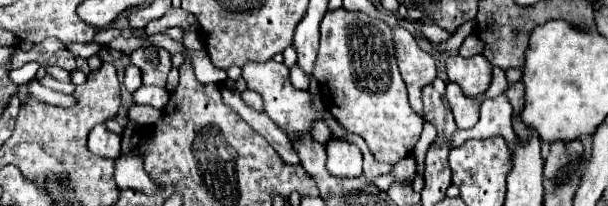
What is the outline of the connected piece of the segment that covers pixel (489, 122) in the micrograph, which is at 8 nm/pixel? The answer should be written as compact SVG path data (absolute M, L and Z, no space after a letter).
M504 93L498 97L486 99L480 105L478 123L466 131L458 129L454 133L454 139L452 139L454 145L452 147L458 147L468 139L486 139L486 137L494 137L494 135L502 135L508 141L508 145L512 145L514 131L512 131L510 119L512 119L512 105Z

